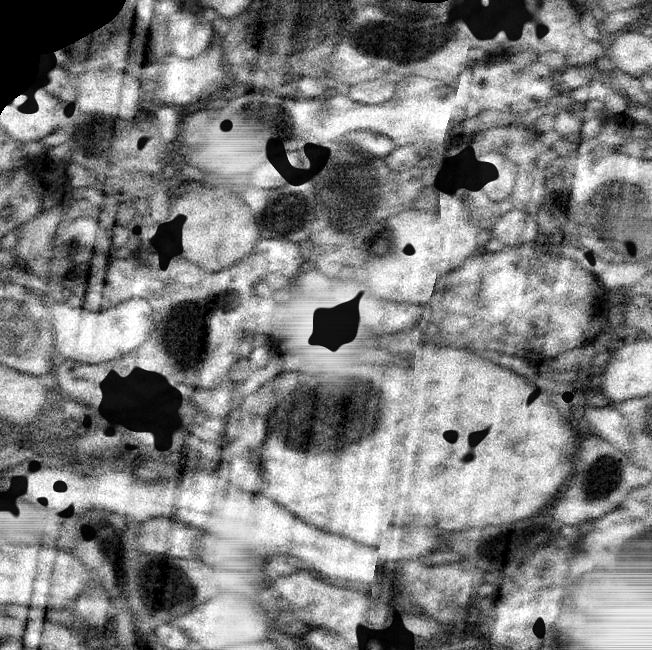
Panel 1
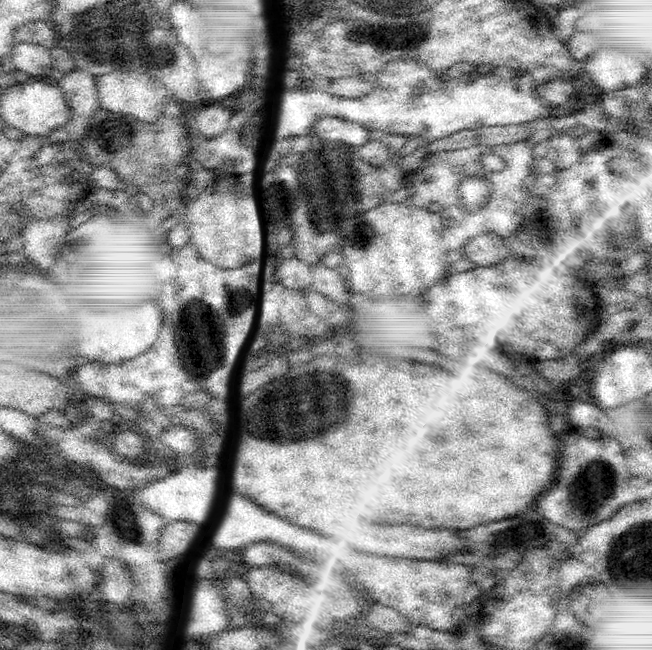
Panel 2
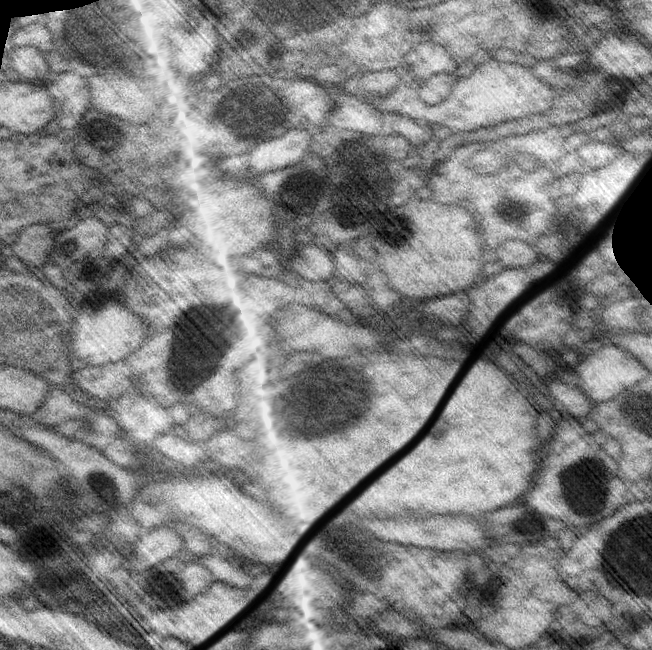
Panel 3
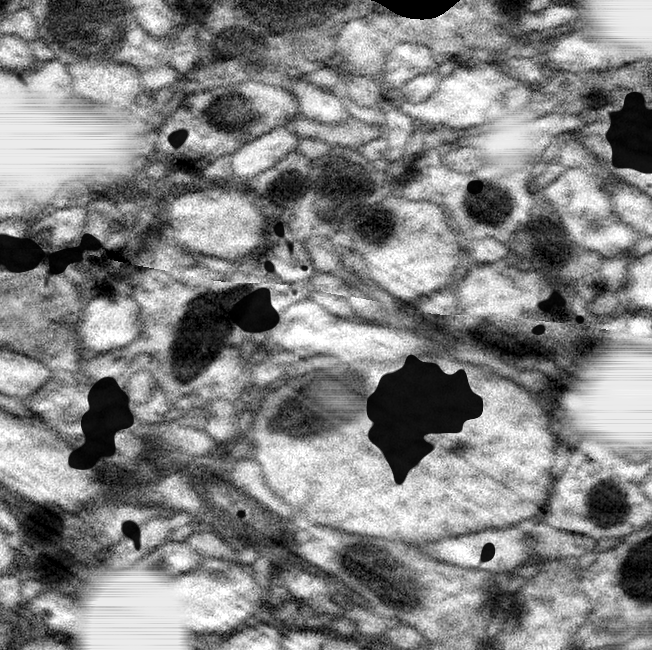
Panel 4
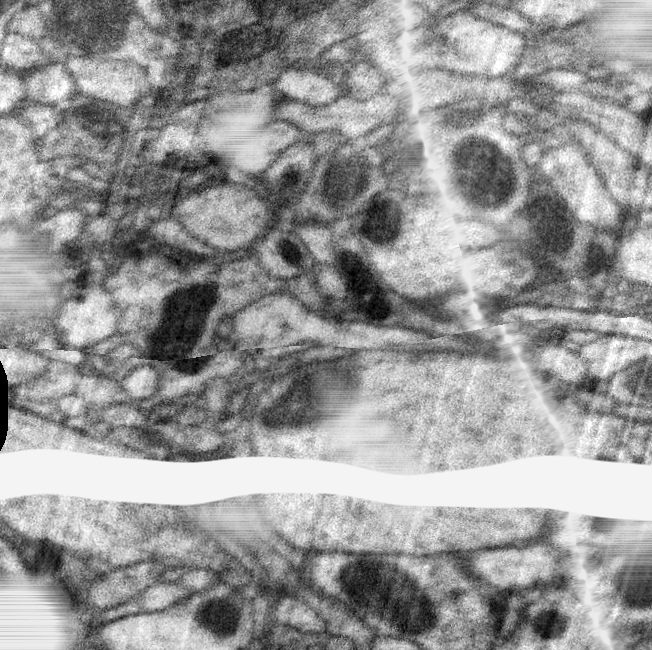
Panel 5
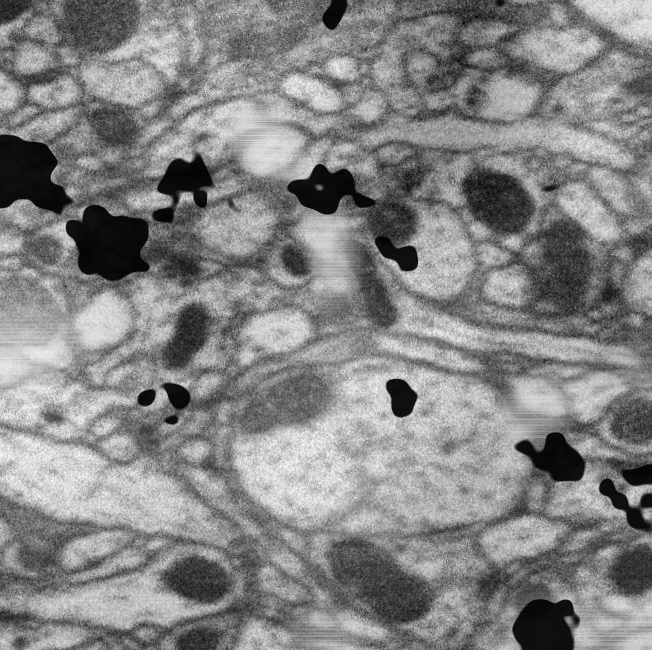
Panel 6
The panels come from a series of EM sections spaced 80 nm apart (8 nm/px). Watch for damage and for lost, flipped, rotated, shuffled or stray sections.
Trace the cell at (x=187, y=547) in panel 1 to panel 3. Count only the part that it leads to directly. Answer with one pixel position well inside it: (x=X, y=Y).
(x=156, y=546)

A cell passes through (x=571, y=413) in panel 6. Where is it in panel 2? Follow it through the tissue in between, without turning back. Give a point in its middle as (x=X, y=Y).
(x=625, y=374)

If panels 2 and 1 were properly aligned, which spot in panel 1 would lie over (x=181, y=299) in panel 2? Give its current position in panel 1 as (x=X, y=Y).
(x=170, y=301)

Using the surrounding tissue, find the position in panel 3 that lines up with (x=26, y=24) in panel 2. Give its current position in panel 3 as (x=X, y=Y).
(x=19, y=24)

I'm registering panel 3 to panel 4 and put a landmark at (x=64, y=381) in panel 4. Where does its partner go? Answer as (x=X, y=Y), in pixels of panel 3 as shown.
(x=57, y=393)

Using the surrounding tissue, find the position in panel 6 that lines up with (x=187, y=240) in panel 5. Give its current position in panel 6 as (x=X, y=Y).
(x=197, y=249)

